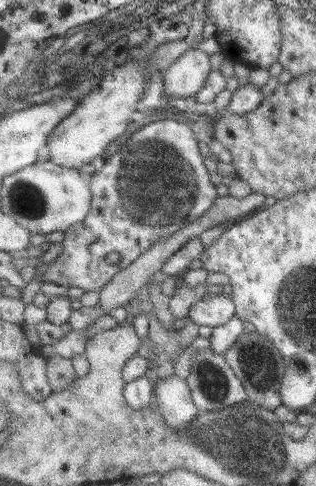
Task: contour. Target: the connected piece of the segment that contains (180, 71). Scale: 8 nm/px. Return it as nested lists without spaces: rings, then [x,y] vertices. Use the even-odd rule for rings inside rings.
[[[197,47],[188,51],[166,73],[166,92],[172,97],[195,97],[212,73],[212,57]]]

